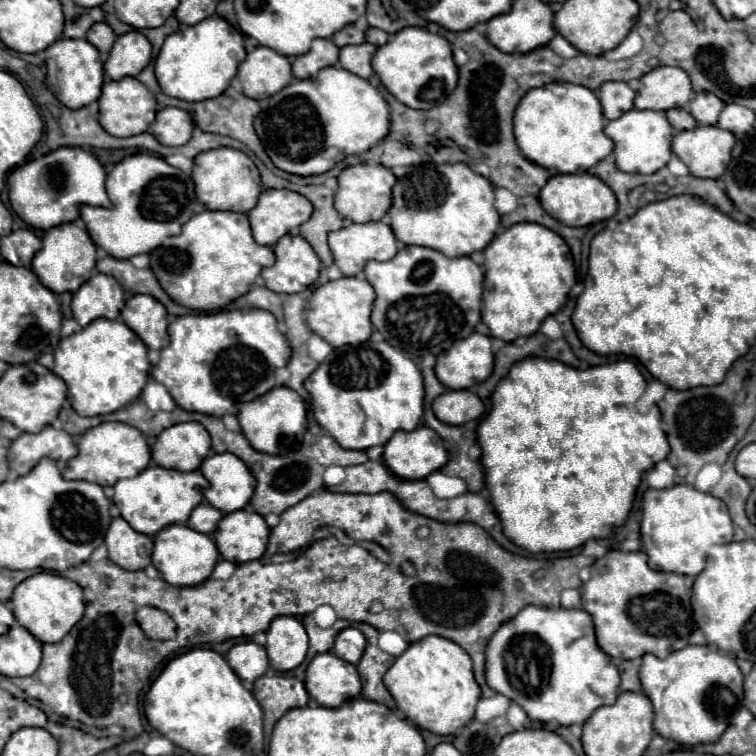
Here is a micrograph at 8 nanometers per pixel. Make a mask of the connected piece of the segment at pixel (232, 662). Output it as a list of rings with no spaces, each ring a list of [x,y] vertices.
[[[244,641],[234,645],[228,651],[226,659],[228,659],[228,665],[234,669],[234,673],[238,673],[238,677],[248,683],[254,683],[268,669],[266,649],[254,641]]]

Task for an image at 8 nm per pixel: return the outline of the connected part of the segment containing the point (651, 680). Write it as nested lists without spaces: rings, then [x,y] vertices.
[[[686,645],[680,651],[672,651],[666,659],[658,659],[652,653],[642,657],[640,667],[640,683],[646,697],[654,707],[654,731],[664,739],[674,739],[682,745],[698,745],[698,743],[716,743],[724,729],[730,723],[732,713],[742,703],[742,673],[736,661],[710,645]]]

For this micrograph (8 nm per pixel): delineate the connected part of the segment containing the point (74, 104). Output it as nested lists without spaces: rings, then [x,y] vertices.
[[[58,39],[44,51],[48,57],[56,61],[58,67],[58,101],[68,109],[80,109],[90,105],[100,97],[102,81],[104,81],[104,67],[100,59],[100,51],[90,45],[90,41],[74,41],[74,39]]]

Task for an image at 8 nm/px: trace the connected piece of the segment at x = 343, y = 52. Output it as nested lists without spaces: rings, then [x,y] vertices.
[[[360,43],[360,45],[346,45],[340,49],[340,65],[344,65],[346,71],[370,79],[374,75],[372,71],[372,55],[376,53],[376,45],[370,43]]]

